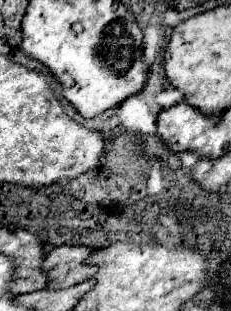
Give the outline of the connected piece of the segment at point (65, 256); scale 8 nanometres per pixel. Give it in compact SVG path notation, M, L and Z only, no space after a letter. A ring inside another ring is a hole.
M67 244L51 250L49 260L45 260L45 264L49 264L49 272L53 272L53 284L49 284L47 288L65 288L69 284L77 284L91 278L89 268L83 268L83 262L91 252L93 248Z

